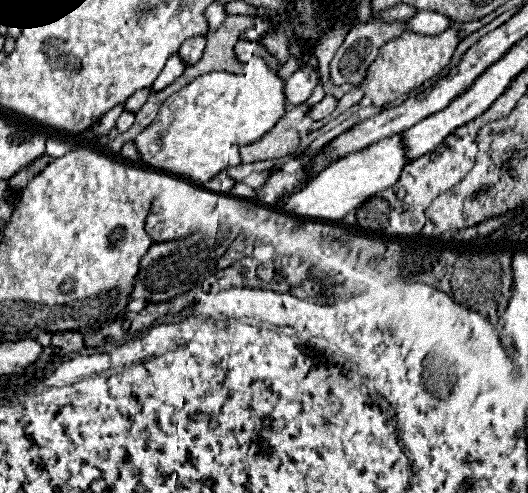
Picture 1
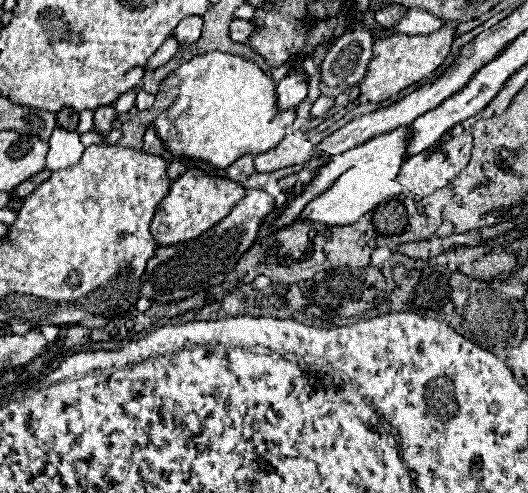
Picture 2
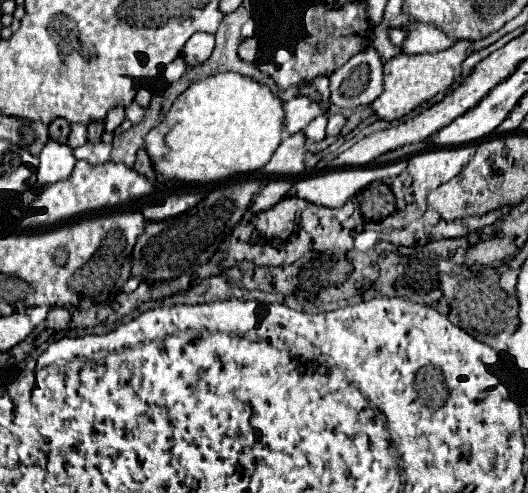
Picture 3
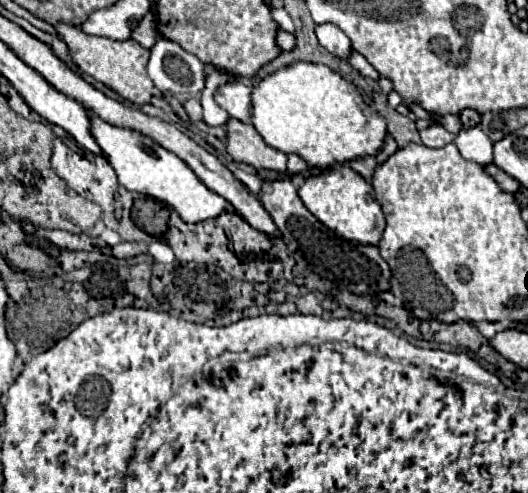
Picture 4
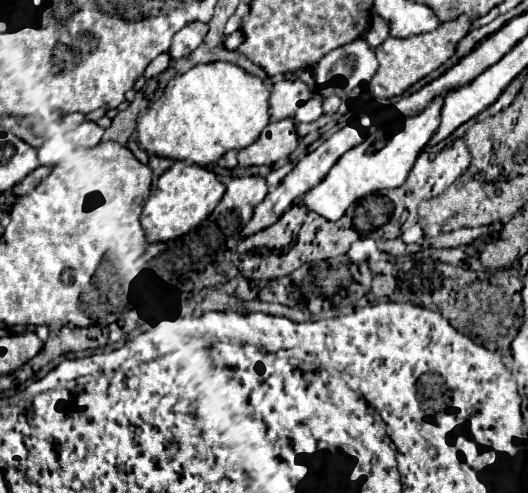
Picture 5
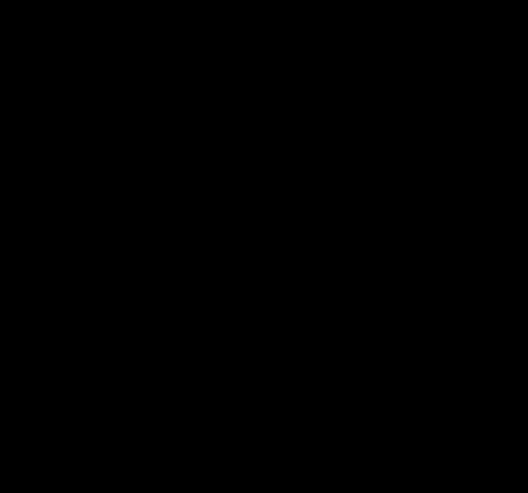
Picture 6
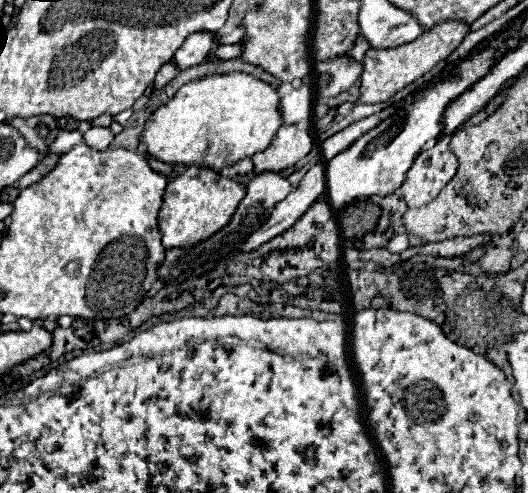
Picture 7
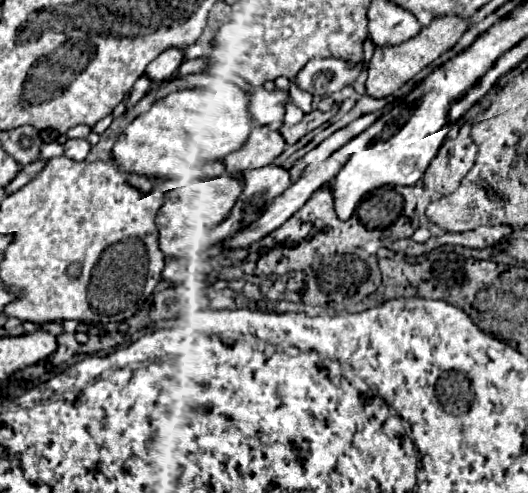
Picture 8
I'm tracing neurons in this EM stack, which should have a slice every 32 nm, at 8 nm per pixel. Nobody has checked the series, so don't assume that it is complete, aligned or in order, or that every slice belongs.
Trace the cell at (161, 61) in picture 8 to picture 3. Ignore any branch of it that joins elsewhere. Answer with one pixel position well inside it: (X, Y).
(197, 51)

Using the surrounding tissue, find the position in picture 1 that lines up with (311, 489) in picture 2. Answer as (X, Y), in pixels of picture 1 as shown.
(308, 470)

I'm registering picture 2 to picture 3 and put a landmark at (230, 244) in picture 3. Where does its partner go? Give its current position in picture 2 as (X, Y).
(243, 265)

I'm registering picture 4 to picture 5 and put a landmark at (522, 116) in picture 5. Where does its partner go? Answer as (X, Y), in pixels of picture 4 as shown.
(2, 120)

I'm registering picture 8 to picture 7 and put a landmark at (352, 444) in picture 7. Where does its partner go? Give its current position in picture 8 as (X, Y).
(344, 439)

